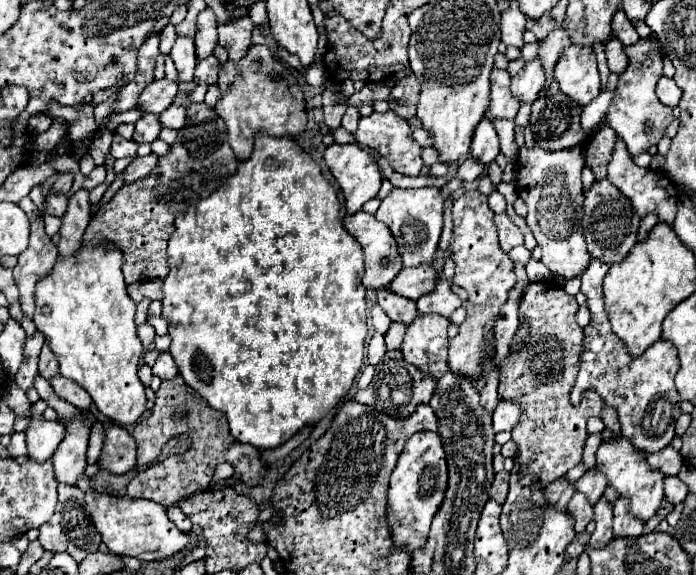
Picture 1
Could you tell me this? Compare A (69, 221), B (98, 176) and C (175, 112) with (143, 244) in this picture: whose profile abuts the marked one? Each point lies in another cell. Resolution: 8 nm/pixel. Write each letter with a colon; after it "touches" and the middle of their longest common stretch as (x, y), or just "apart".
A: touches (85, 228)
B: apart
C: touches (186, 120)

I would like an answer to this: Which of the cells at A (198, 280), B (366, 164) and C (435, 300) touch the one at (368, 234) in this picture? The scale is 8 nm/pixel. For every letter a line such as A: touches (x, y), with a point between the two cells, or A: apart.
A: touches (361, 249)
B: touches (354, 213)
C: apart

